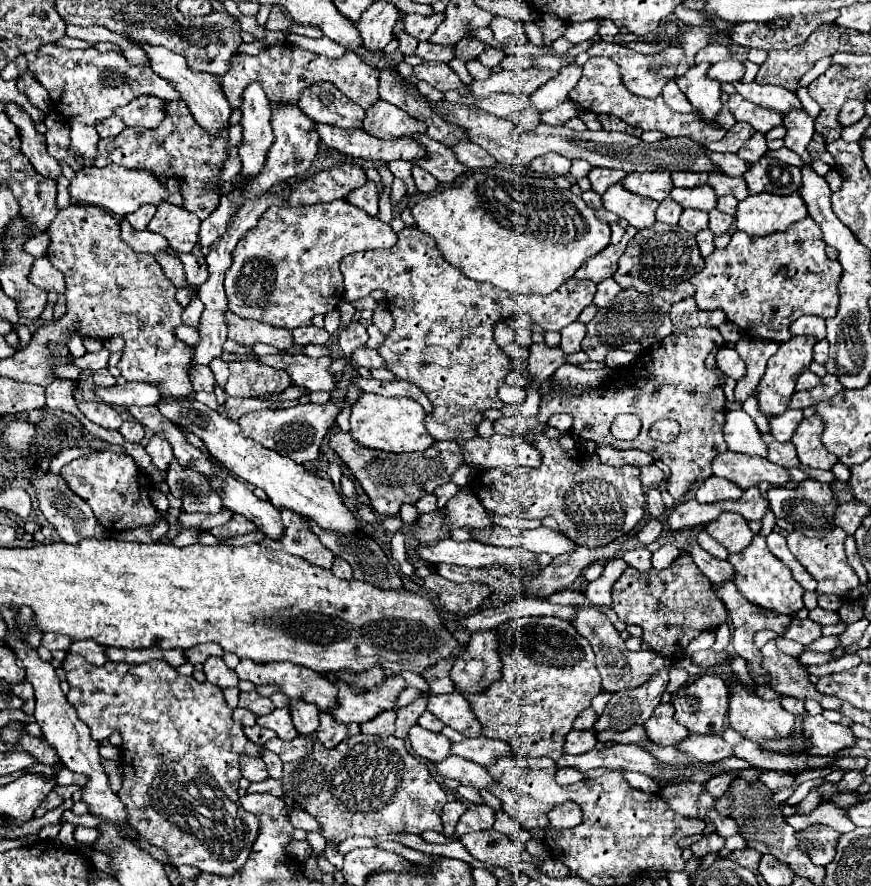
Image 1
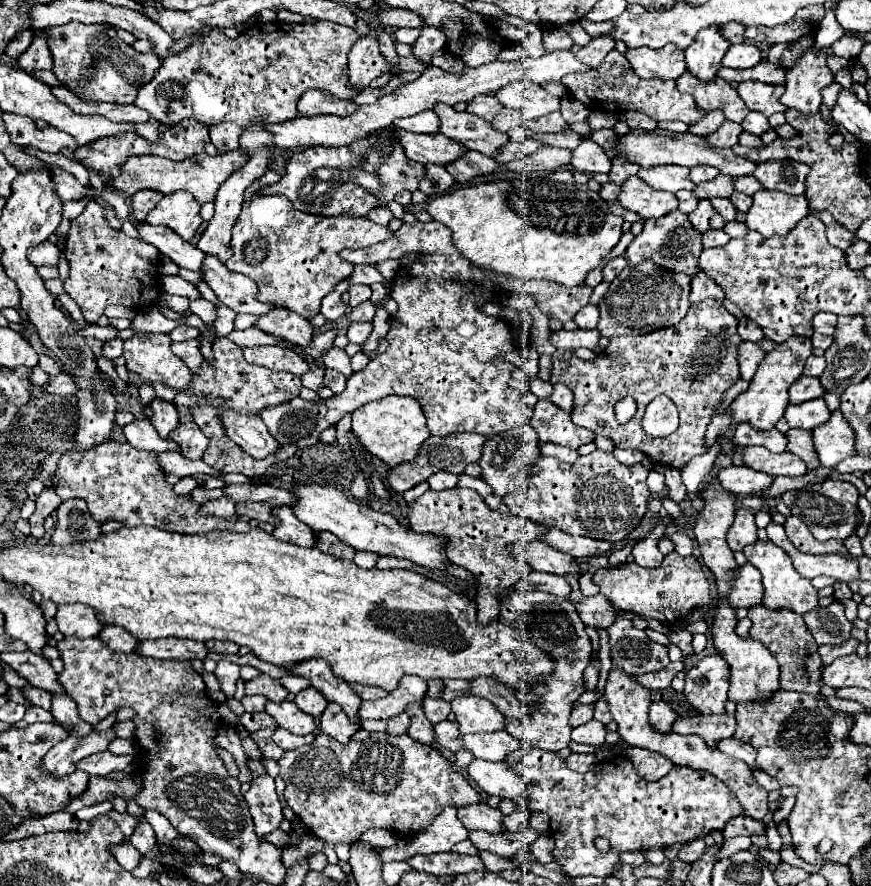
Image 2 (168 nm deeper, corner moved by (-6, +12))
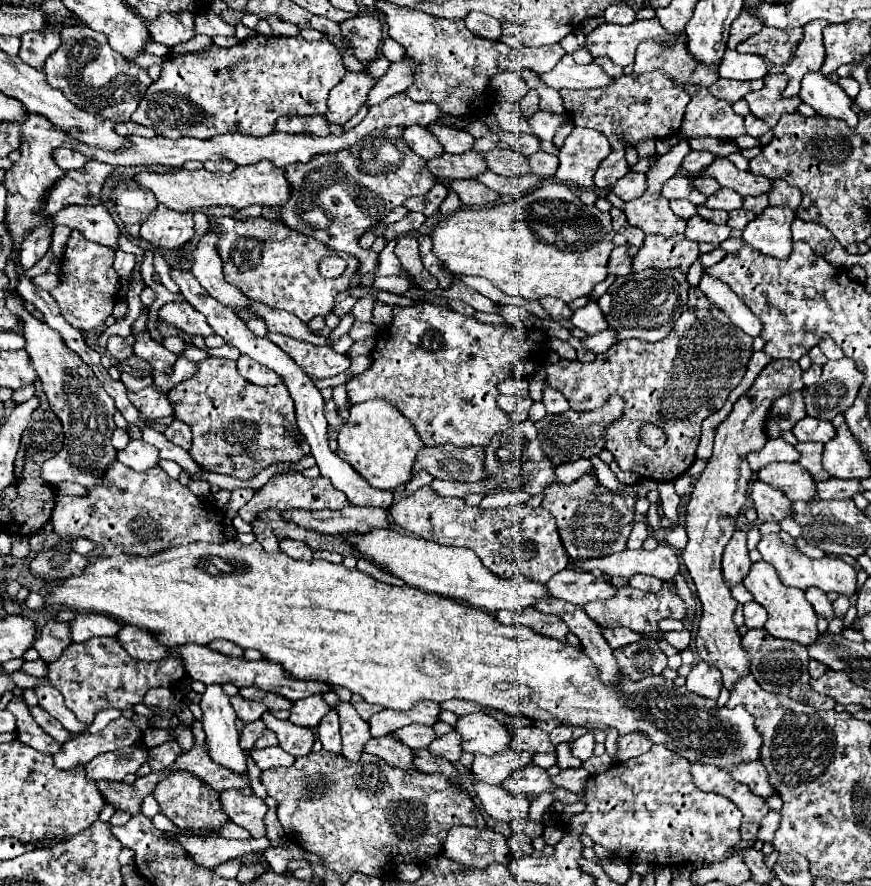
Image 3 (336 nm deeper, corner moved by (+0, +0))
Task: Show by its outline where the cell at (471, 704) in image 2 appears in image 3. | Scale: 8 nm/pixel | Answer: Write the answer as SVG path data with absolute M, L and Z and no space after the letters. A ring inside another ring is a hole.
M485 713L459 717L455 729L461 735L463 751L467 753L495 755L511 745L511 733L505 731L497 719Z

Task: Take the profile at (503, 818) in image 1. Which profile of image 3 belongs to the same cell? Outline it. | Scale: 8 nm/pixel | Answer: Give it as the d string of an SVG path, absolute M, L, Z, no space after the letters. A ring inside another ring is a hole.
M513 833L509 839L509 849L513 855L529 855L533 851L531 847L531 839L525 835L525 833Z

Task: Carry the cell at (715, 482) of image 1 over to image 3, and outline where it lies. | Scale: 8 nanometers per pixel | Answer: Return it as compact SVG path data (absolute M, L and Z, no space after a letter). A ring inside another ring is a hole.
M763 481L751 483L749 497L757 509L759 523L781 521L785 517L791 517L791 501L779 489L773 489Z

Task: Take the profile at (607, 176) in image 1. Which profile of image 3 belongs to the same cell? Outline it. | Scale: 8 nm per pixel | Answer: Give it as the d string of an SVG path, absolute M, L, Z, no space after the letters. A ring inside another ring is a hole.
M627 173L623 175L613 187L611 191L623 199L623 201L631 201L631 199L637 199L643 191L645 191L645 173Z

